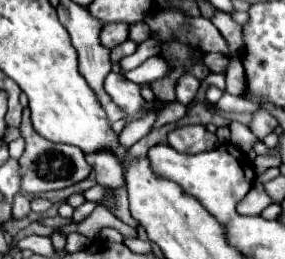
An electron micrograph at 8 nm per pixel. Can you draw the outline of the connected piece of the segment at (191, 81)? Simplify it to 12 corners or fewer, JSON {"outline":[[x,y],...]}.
{"outline":[[191,74],[181,76],[177,100],[191,104],[199,92],[199,82]]}

